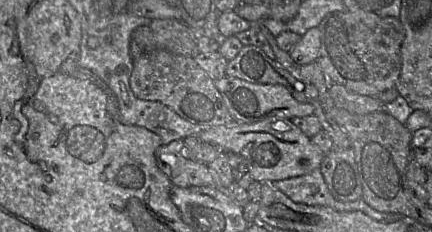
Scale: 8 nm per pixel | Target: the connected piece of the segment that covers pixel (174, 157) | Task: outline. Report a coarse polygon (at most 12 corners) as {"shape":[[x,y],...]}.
{"shape":[[183,140],[157,150],[175,187],[216,187],[207,164],[182,157]]}

